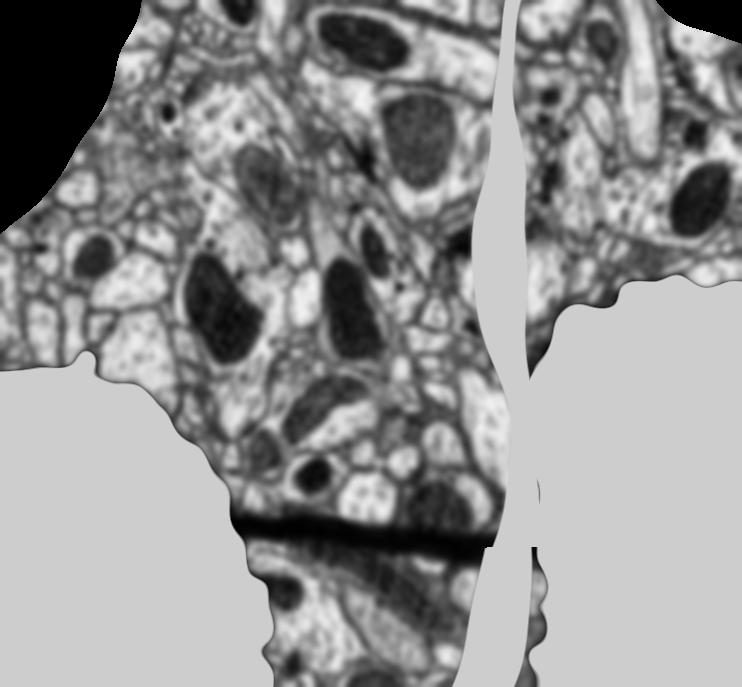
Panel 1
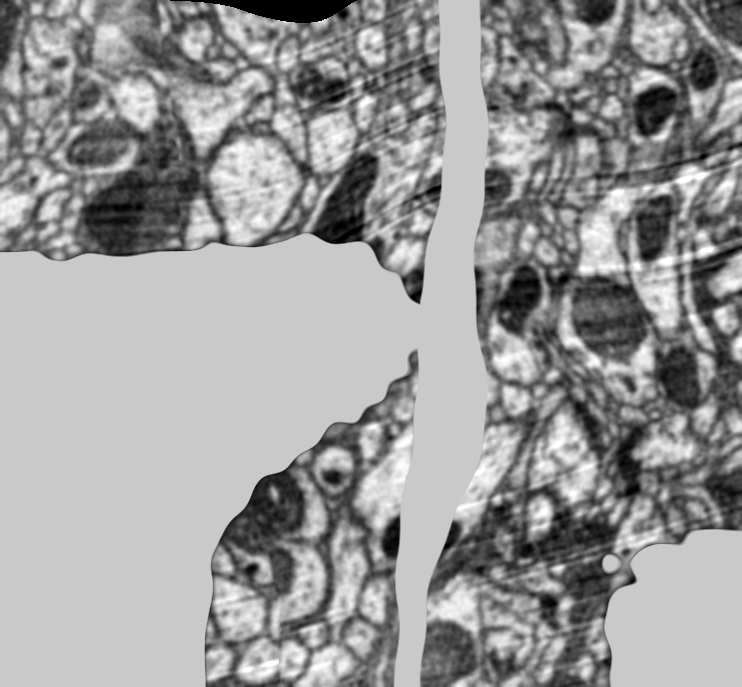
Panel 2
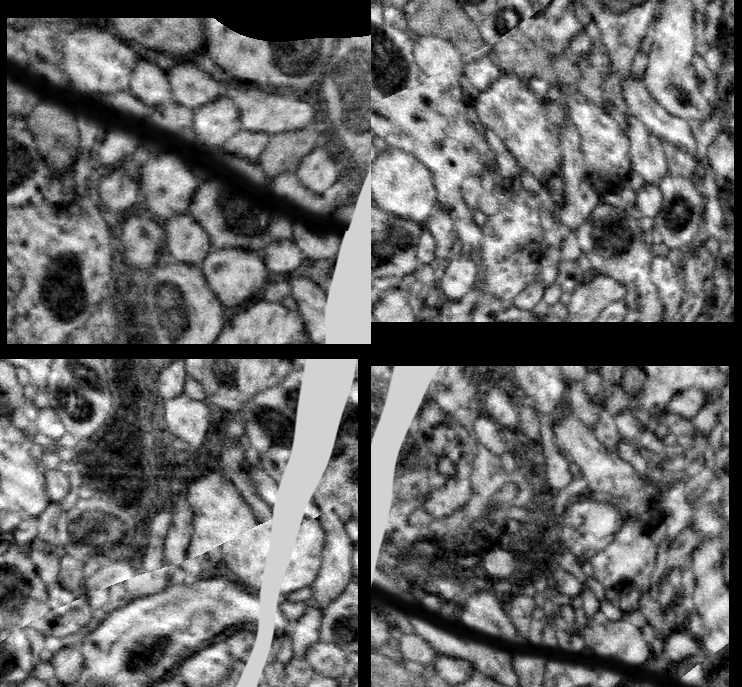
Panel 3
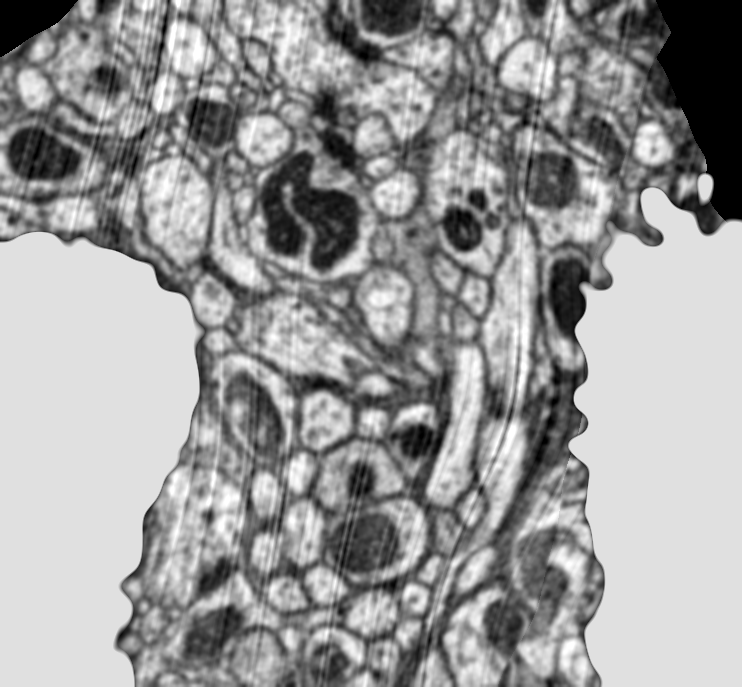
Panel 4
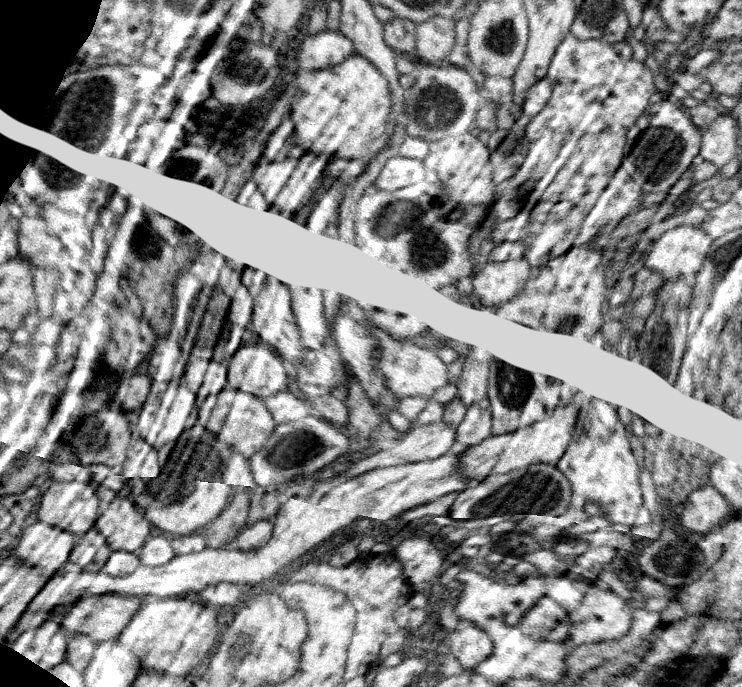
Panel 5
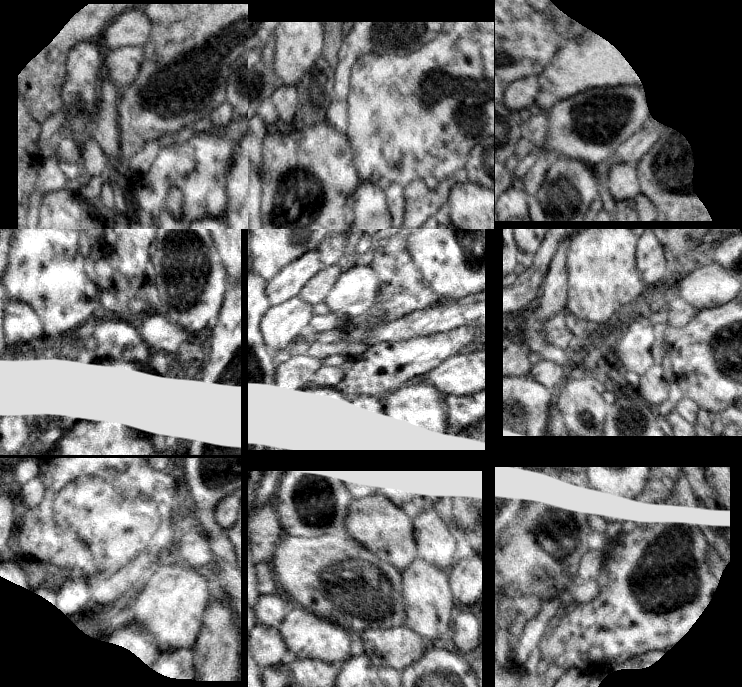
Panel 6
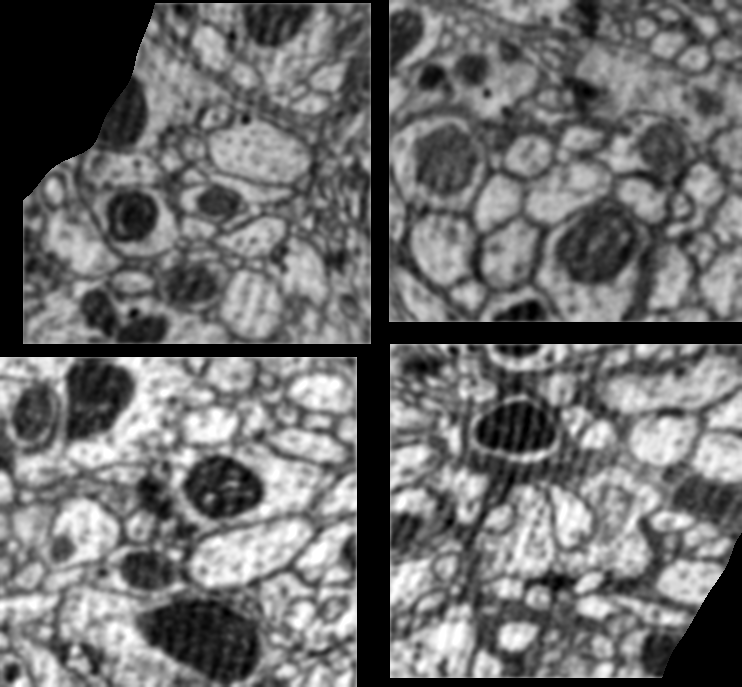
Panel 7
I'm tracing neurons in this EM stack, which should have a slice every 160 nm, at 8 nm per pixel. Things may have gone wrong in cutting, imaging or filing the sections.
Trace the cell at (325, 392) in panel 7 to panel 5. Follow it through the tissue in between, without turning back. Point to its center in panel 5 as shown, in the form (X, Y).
(410, 369)

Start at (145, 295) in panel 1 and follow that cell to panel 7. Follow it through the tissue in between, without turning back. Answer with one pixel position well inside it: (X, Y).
(252, 305)

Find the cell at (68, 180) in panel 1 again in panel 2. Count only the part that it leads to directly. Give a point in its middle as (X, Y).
(373, 44)

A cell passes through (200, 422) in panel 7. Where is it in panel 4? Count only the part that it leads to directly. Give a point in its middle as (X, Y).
(395, 193)

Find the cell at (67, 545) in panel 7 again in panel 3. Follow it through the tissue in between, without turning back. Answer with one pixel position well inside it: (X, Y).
(669, 76)

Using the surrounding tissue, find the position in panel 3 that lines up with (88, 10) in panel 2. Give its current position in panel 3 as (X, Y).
(98, 645)

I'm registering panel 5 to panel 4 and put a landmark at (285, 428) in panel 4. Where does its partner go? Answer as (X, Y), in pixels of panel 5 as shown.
(221, 353)

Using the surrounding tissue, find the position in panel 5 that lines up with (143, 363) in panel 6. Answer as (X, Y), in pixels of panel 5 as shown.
(398, 557)

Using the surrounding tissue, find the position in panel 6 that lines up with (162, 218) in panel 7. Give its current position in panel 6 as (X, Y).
(568, 152)

